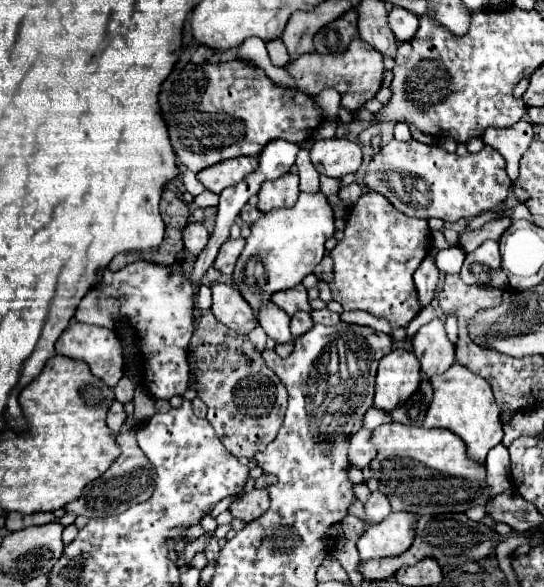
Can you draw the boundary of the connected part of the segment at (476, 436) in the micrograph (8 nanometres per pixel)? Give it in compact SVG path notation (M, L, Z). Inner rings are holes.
M454 363L446 373L430 377L430 383L434 389L434 399L428 407L424 427L450 429L452 433L462 437L462 441L468 447L470 457L484 463L488 451L494 445L498 445L504 437L502 421L500 421L500 409L494 401L490 385L480 375L468 371L464 365L458 365L458 363Z

